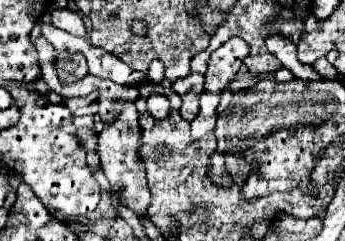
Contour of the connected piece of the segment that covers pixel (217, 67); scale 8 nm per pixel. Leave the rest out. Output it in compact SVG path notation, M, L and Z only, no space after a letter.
M233 37L219 51L215 51L209 59L209 67L205 73L205 93L221 93L235 79L249 47L245 41Z

